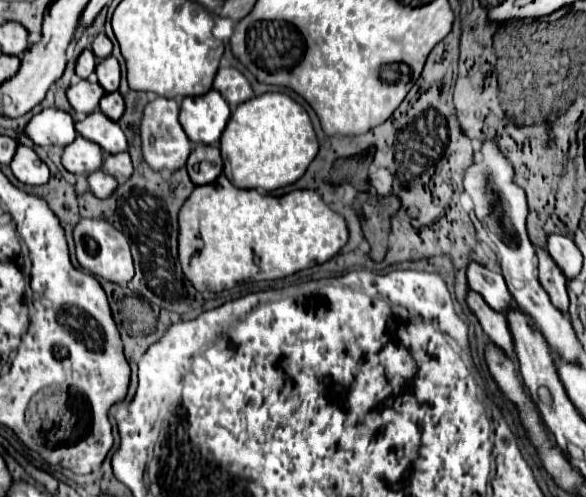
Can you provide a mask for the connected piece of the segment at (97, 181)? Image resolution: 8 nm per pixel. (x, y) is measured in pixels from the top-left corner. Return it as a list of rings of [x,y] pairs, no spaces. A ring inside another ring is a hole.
[[[96,170],[92,174],[88,174],[88,184],[90,184],[90,190],[98,196],[98,198],[104,198],[108,194],[112,194],[110,190],[114,190],[116,186],[116,180],[110,176],[110,174],[104,174],[104,170]]]

